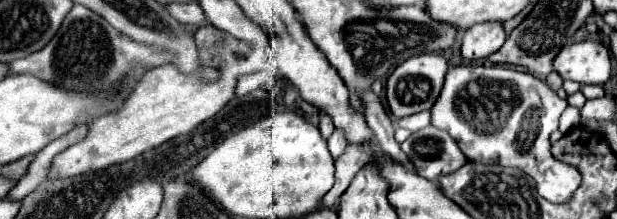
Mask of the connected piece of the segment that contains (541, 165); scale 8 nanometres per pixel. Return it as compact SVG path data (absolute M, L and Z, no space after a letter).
M502 65L452 67L446 73L444 89L432 107L432 125L448 131L460 145L462 153L474 163L500 163L504 167L518 167L526 171L538 185L538 193L550 203L566 203L574 189L582 183L582 175L572 165L558 161L550 151L550 135L558 129L558 119L566 107L566 99L558 97L548 83L532 73L522 73Z

